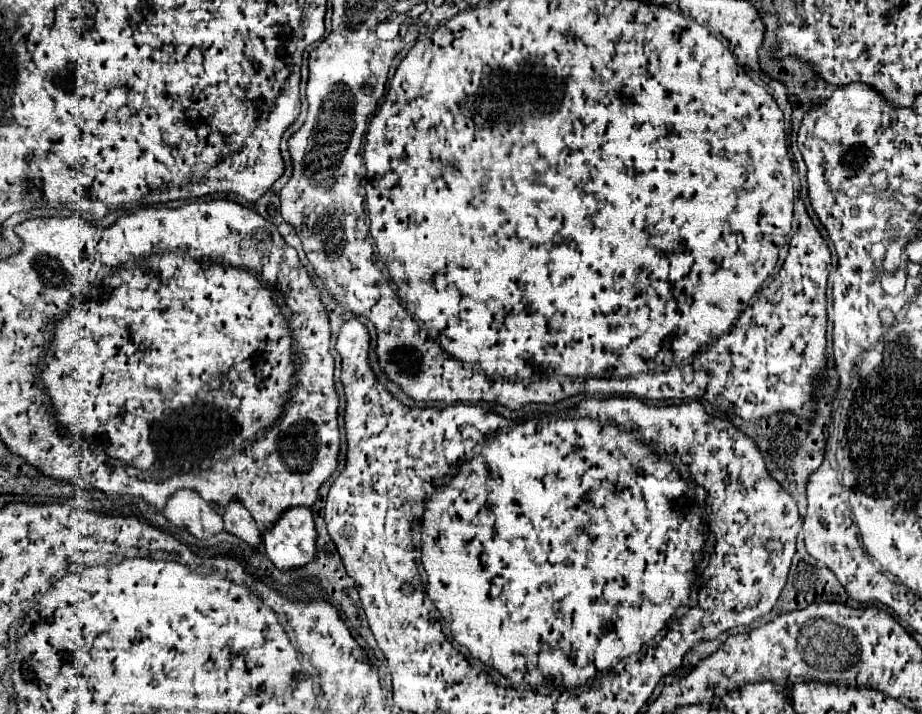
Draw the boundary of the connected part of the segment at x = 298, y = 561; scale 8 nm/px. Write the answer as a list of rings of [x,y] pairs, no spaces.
[[[310,507],[288,509],[280,521],[262,531],[262,545],[268,559],[278,569],[294,569],[312,561],[316,545],[316,529]]]

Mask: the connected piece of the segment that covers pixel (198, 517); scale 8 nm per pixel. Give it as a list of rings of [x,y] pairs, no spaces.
[[[178,489],[172,493],[162,513],[170,523],[198,539],[206,539],[224,529],[222,517],[194,489]]]

